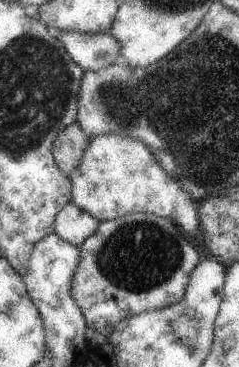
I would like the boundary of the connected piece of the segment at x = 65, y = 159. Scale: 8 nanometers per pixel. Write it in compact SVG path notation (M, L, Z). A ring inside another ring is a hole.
M77 122L71 123L56 136L51 152L56 165L68 177L80 163L90 140Z

